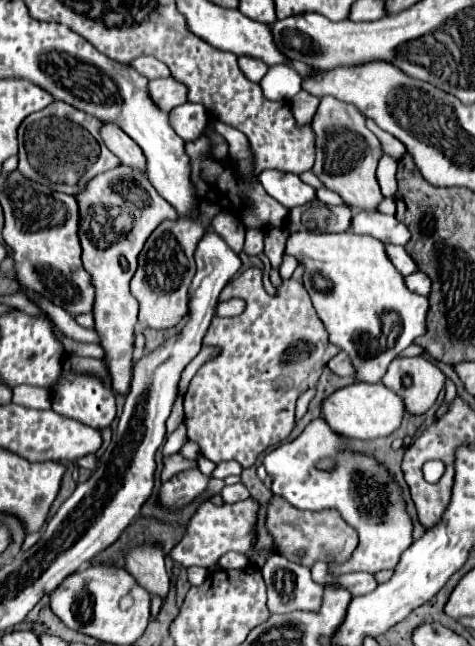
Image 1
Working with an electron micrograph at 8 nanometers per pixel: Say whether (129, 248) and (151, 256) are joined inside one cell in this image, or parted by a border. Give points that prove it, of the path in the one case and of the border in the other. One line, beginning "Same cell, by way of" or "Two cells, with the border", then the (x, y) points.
Two cells, with the border (131, 291), (129, 284), (136, 272), (139, 254), (142, 252), (148, 237), (156, 230), (156, 227), (159, 227), (167, 220)

